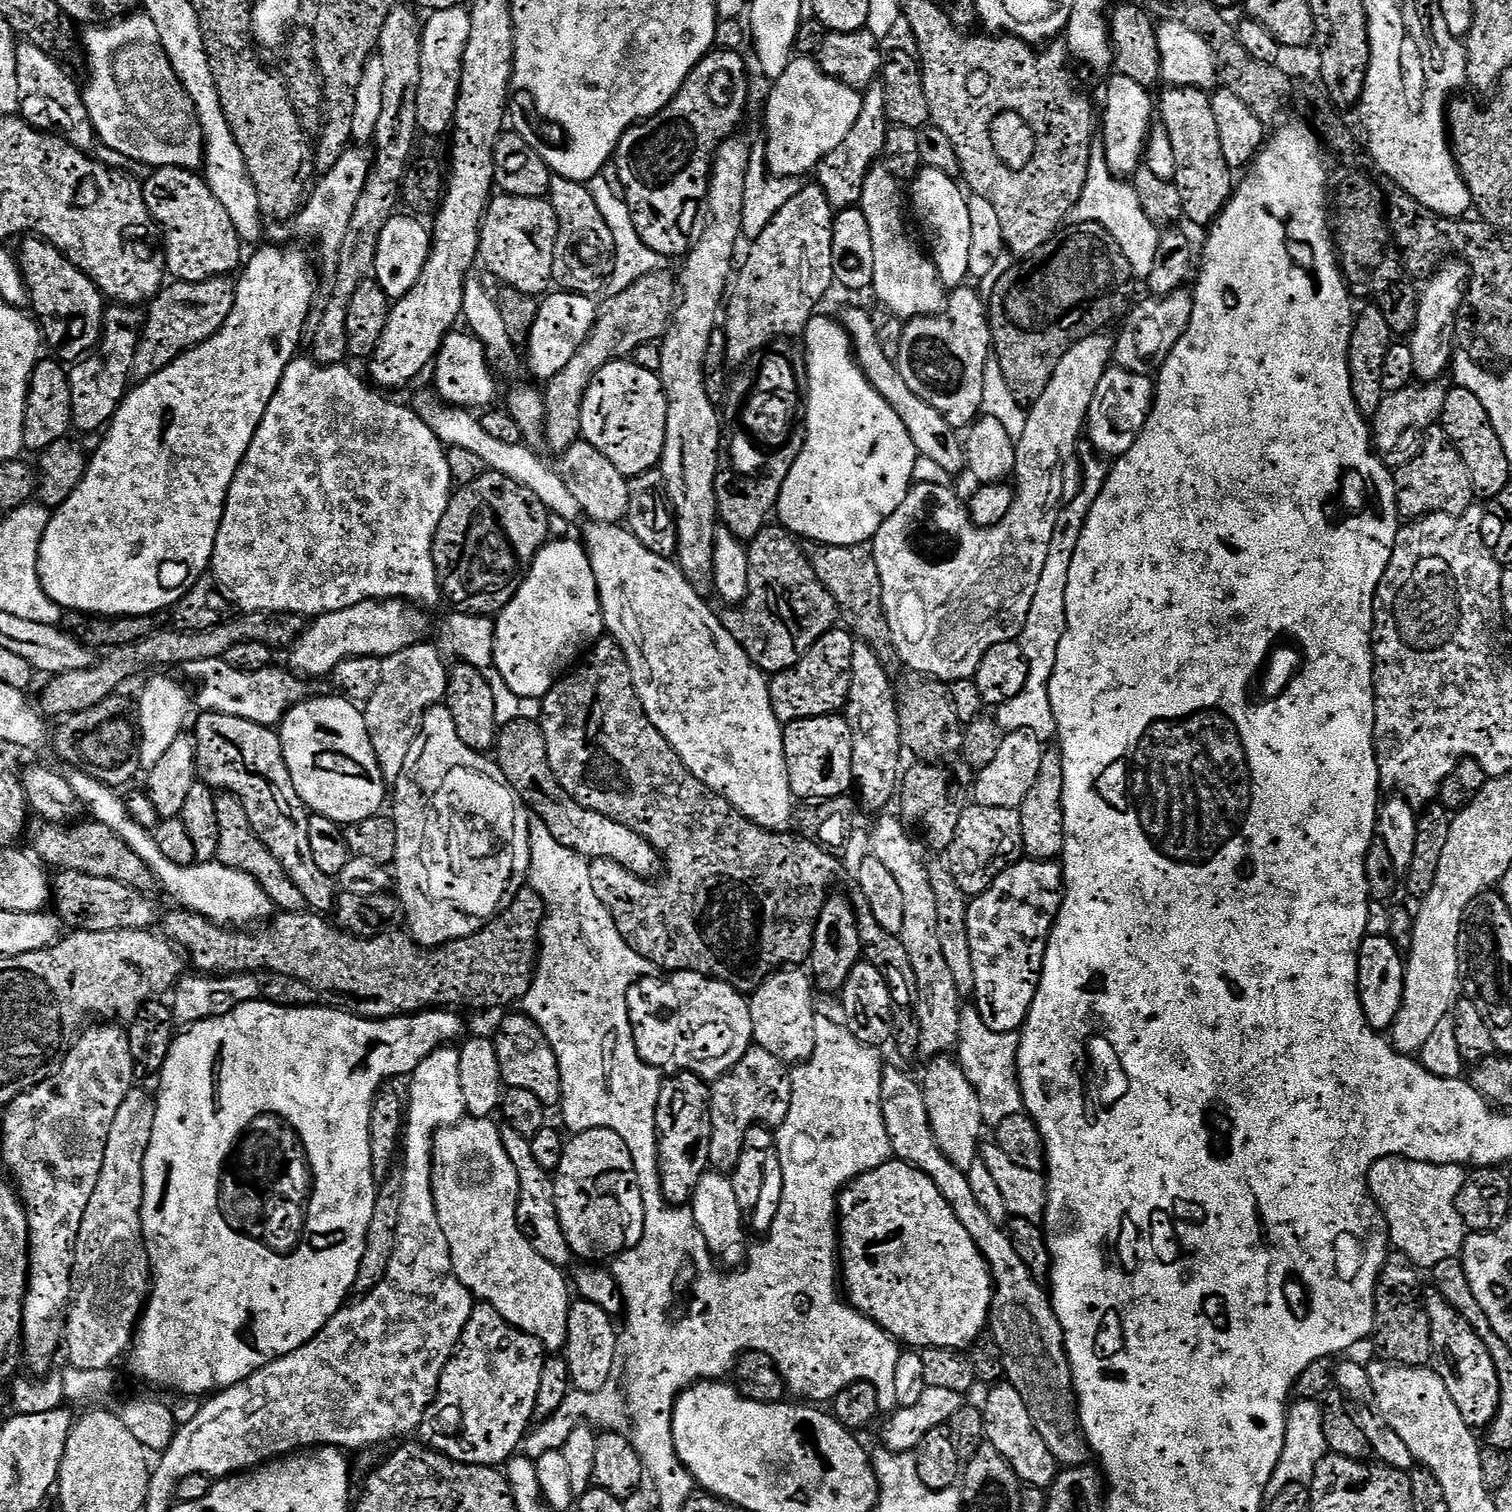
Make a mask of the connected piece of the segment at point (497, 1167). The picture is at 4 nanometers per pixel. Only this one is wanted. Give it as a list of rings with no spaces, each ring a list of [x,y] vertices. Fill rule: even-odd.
[[[465,1118],[441,1128],[431,1141],[432,1194],[436,1213],[445,1231],[448,1249],[456,1277],[466,1286],[477,1301],[494,1306],[506,1322],[520,1328],[526,1334],[538,1338],[549,1353],[556,1354],[568,1343],[568,1312],[572,1309],[573,1297],[568,1297],[570,1284],[564,1281],[565,1273],[556,1268],[521,1232],[516,1221],[516,1207],[520,1201],[520,1183],[510,1162],[510,1154],[502,1146],[500,1128],[492,1125],[491,1119]]]

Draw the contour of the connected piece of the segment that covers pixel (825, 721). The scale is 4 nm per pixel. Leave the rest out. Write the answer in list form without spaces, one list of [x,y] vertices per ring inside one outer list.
[[[840,714],[796,720],[784,728],[785,758],[793,797],[801,796],[804,802],[834,800],[853,787],[851,738],[850,726]]]

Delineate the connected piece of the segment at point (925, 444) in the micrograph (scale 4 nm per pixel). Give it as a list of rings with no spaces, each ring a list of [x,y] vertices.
[[[852,308],[845,312],[842,317],[845,332],[853,340],[853,349],[857,357],[857,363],[863,370],[868,381],[878,390],[880,396],[886,398],[886,402],[902,419],[906,426],[907,433],[911,436],[911,441],[917,450],[918,456],[930,458],[934,463],[939,464],[952,476],[967,469],[967,453],[958,452],[957,442],[961,440],[957,429],[950,427],[945,419],[928,403],[922,402],[920,398],[906,385],[905,379],[900,374],[900,369],[896,367],[893,359],[887,358],[883,354],[882,343],[878,340],[875,322],[871,313],[860,308]]]

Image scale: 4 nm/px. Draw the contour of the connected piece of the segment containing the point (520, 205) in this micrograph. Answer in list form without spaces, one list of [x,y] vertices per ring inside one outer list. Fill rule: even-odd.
[[[493,195],[480,224],[479,259],[501,280],[501,285],[517,288],[527,296],[543,297],[553,283],[554,246],[559,229],[560,222],[547,199]]]

